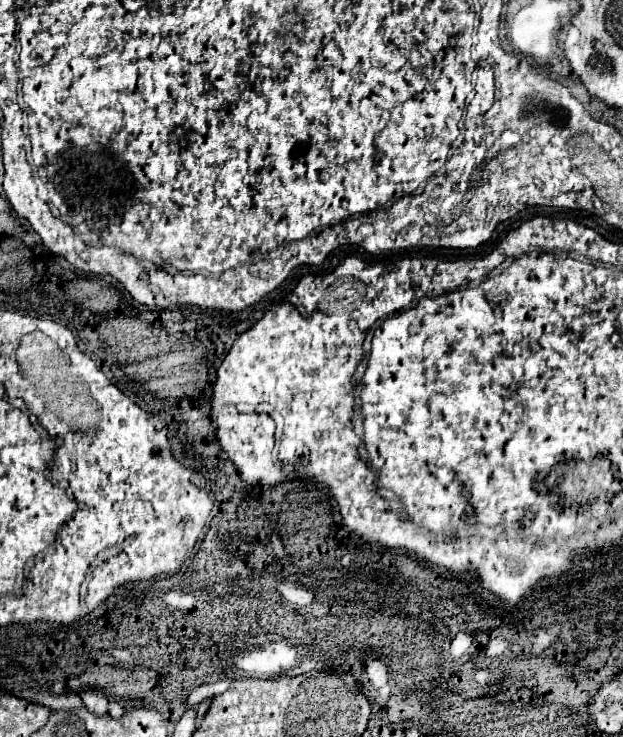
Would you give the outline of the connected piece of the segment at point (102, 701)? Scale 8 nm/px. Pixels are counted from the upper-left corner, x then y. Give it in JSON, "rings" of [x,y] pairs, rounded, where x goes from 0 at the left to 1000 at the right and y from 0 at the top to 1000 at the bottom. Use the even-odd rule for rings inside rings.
{"rings":[[[136,936],[136,939],[127,939],[127,947],[133,950],[136,961],[143,966],[152,966],[152,969],[172,969],[172,947],[156,939],[156,936]]]}

